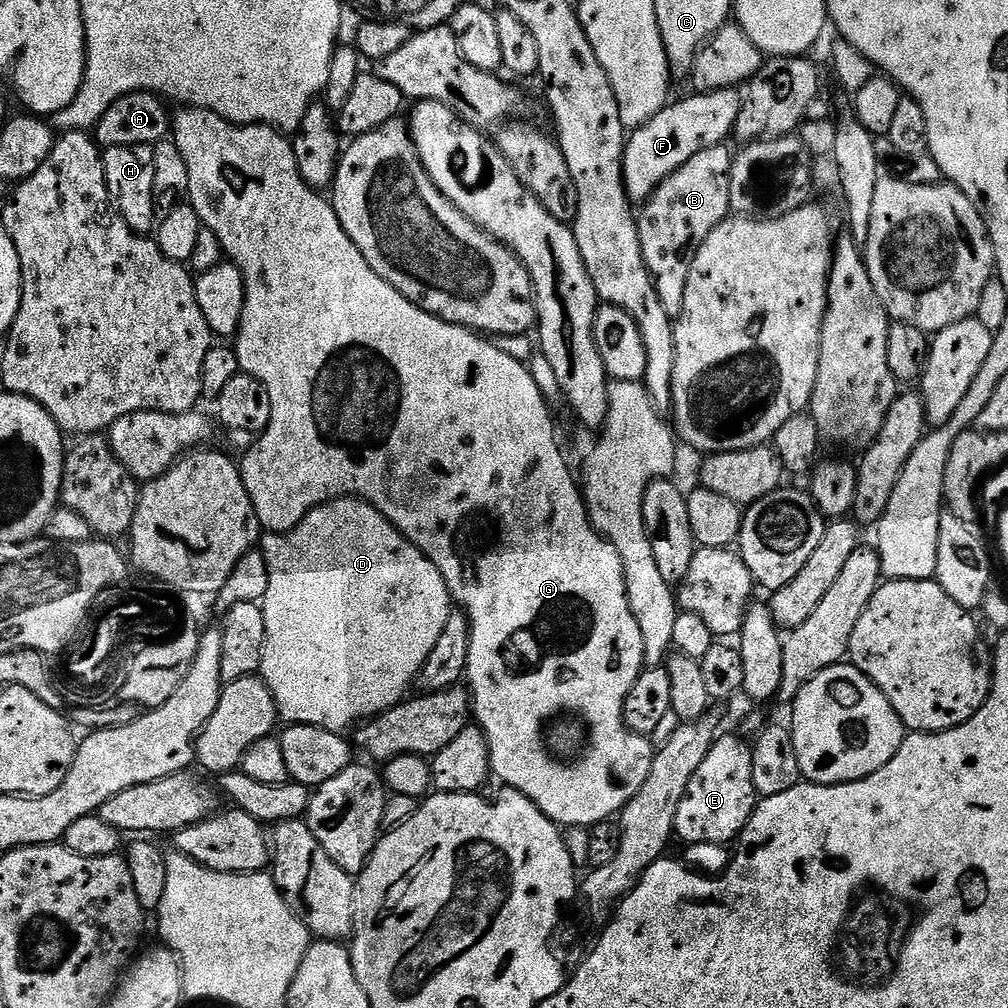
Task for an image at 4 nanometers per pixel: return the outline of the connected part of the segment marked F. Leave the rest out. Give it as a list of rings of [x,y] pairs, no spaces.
[[[719,88],[716,92],[691,95],[685,100],[678,101],[677,104],[676,101],[669,103],[667,108],[654,114],[654,118],[650,118],[650,122],[635,129],[627,137],[624,146],[624,189],[628,191],[629,200],[633,202],[647,200],[667,176],[674,174],[674,170],[678,170],[686,162],[690,162],[690,158],[694,158],[694,154],[698,154],[700,150],[712,148],[715,144],[724,144],[727,136],[733,135],[742,99],[741,93],[736,88]]]

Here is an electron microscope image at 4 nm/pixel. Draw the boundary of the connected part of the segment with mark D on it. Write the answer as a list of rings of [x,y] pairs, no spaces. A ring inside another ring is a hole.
[[[341,498],[319,504],[317,508],[313,508],[306,514],[306,518],[302,518],[302,522],[296,528],[288,532],[267,533],[262,540],[262,551],[269,570],[269,585],[262,601],[266,622],[266,642],[262,650],[262,666],[259,675],[263,677],[270,694],[273,695],[279,719],[283,722],[285,720],[284,724],[288,726],[309,724],[325,728],[326,731],[344,734],[347,733],[348,727],[351,729],[361,722],[381,716],[386,710],[401,703],[409,695],[408,683],[411,680],[413,683],[419,677],[426,658],[430,658],[438,638],[442,638],[442,630],[446,630],[446,622],[454,611],[452,595],[448,592],[438,566],[434,566],[431,558],[407,536],[399,532],[375,505],[359,498]]]

